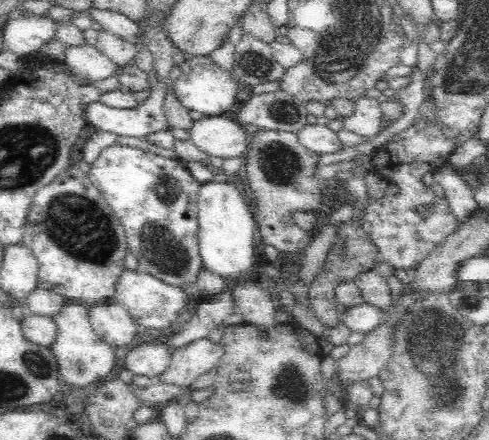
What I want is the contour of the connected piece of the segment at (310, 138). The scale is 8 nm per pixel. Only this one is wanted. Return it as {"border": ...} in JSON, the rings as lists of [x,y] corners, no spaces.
{"border":[[[318,123],[302,126],[297,132],[297,139],[303,147],[311,152],[334,154],[343,150],[340,138],[337,133],[329,129],[327,125]]]}

